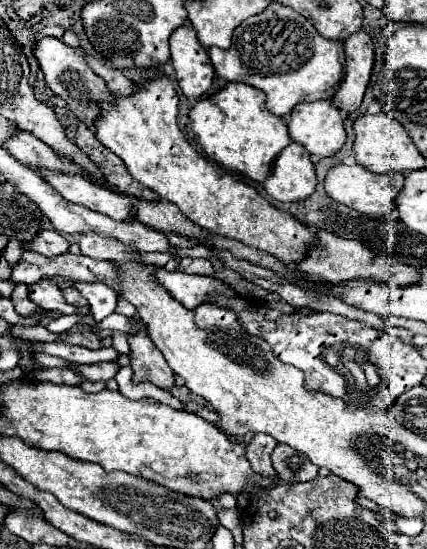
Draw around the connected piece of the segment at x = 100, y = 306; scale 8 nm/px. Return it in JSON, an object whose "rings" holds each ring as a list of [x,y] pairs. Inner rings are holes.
{"rings":[[[77,282],[73,284],[73,288],[77,288],[89,302],[91,306],[91,316],[95,322],[101,322],[103,318],[107,318],[109,314],[115,312],[117,306],[117,294],[103,286],[103,284],[85,284],[85,282]]]}

